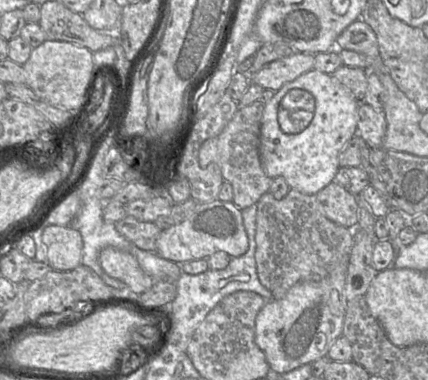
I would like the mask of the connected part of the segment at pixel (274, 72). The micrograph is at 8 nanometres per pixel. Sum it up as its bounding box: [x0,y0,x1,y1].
[244,52,316,92]

